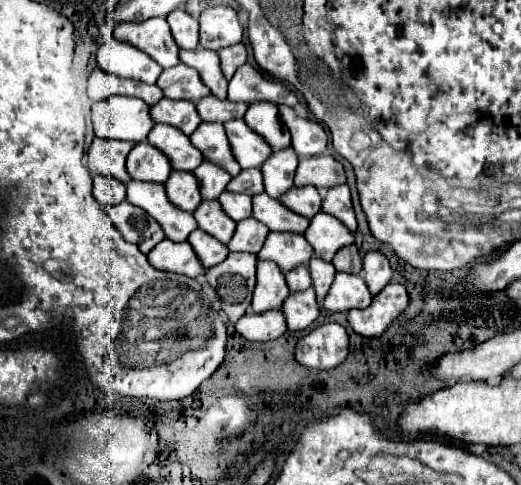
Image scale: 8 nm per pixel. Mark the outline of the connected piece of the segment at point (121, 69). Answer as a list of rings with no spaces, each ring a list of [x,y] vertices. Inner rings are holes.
[[[116,38],[104,40],[98,50],[98,64],[110,74],[140,80],[146,84],[156,84],[158,76],[162,74],[162,68],[158,68],[150,56],[138,52],[138,48],[130,48],[130,44],[122,44]]]

